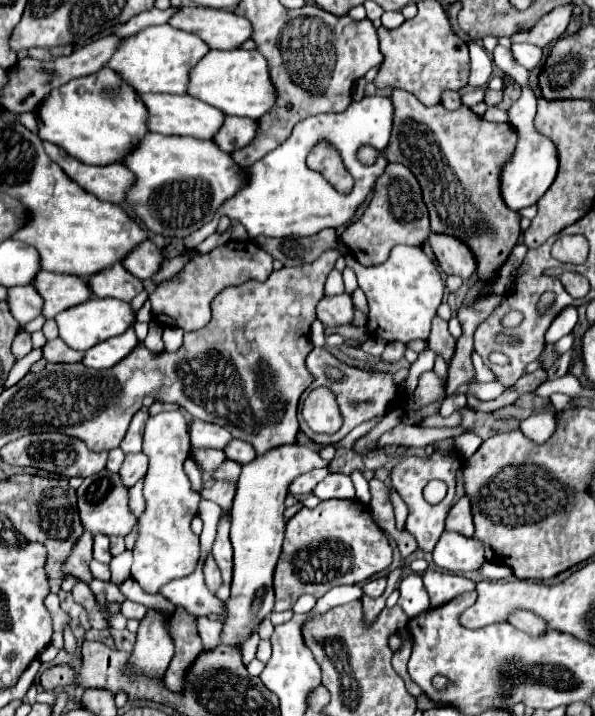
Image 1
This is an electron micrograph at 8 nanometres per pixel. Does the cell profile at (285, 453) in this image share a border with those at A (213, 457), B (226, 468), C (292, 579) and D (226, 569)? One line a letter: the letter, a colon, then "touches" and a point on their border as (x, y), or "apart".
A: apart
B: touches (239, 475)
C: touches (276, 566)
D: touches (232, 550)

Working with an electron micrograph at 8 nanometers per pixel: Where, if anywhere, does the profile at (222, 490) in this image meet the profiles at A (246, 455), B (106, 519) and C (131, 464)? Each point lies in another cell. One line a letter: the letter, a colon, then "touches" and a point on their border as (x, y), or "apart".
A: apart
B: apart
C: apart

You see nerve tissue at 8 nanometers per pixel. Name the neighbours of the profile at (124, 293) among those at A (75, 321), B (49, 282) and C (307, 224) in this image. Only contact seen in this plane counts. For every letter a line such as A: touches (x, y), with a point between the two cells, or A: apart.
A: touches (111, 298)
B: touches (90, 287)
C: apart

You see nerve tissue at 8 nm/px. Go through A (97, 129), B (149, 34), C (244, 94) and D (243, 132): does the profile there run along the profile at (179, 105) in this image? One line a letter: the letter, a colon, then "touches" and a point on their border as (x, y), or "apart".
A: touches (148, 112)
B: touches (164, 92)
C: touches (208, 103)
D: touches (221, 127)

